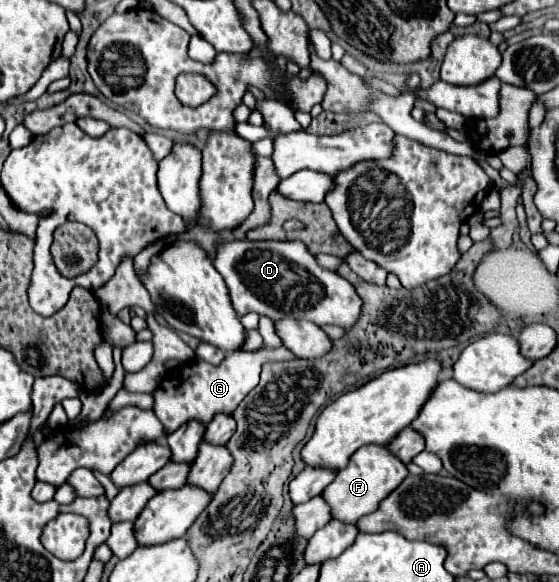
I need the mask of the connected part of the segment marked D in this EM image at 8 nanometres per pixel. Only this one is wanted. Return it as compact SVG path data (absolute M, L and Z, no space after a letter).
M223 241L217 243L213 265L223 275L239 317L255 311L273 321L293 317L351 329L361 313L361 297L353 285L335 271L323 269L299 241Z

